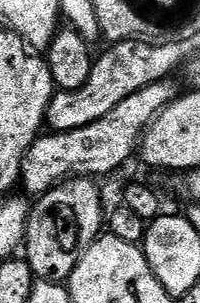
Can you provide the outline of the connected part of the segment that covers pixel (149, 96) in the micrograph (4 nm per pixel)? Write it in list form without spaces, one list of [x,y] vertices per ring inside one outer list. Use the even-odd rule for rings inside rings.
[[[167,78],[152,82],[152,86],[144,86],[144,90],[136,90],[136,94],[124,98],[116,110],[104,114],[104,118],[88,126],[80,126],[80,130],[39,135],[22,160],[20,184],[23,190],[25,188],[32,196],[39,196],[63,180],[99,178],[124,167],[130,155],[133,152],[135,155],[142,133],[172,101],[178,99],[180,89],[174,82]]]

